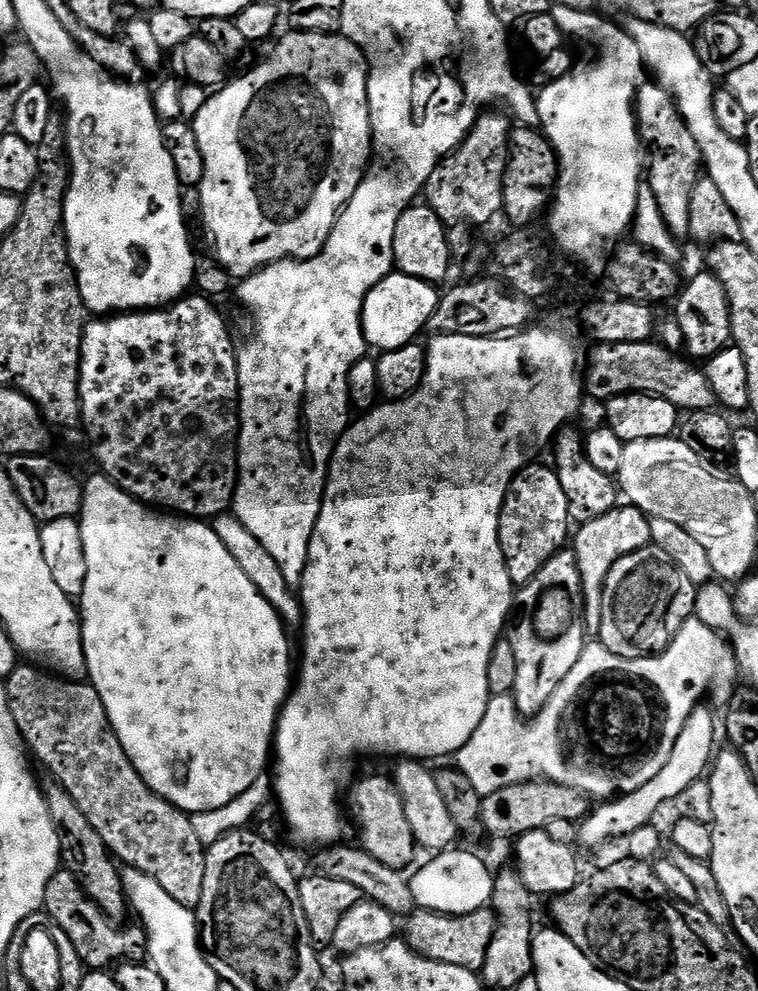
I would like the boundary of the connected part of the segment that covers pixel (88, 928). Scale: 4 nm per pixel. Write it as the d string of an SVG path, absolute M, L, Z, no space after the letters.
M61 870L54 874L54 878L50 878L50 882L46 882L43 911L46 913L47 919L62 926L62 930L66 930L66 938L70 938L74 950L78 950L78 958L84 963L85 969L108 970L125 962L139 964L147 957L148 933L144 931L143 927L120 928L124 926L109 920L107 916L103 916L99 906L82 890L82 886L76 881L72 872Z

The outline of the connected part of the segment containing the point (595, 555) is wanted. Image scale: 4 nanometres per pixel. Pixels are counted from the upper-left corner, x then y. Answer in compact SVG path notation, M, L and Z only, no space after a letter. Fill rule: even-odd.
M617 506L614 510L602 514L602 518L594 518L575 529L570 548L576 553L578 574L582 574L584 631L589 637L599 637L602 626L603 587L606 586L606 578L609 577L610 570L614 569L614 564L624 556L634 554L651 544L650 517L631 506Z

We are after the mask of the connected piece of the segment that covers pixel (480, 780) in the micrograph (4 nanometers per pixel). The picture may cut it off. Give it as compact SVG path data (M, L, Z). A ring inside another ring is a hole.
M695 618L689 619L682 628L678 630L678 634L672 639L672 643L660 655L640 657L637 660L616 657L599 642L585 643L584 649L588 652L592 652L592 656L584 656L584 660L578 658L573 669L570 670L569 674L566 674L566 678L564 678L562 682L558 684L557 689L554 690L553 697L551 697L547 703L550 706L548 712L542 709L542 711L540 711L537 716L533 717L529 723L521 716L520 711L517 710L514 696L510 694L500 695L500 704L494 704L490 700L488 701L486 712L479 722L477 729L474 730L474 734L470 736L470 741L466 742L464 747L460 748L454 756L456 767L462 770L466 778L470 779L470 782L474 785L474 790L477 790L482 798L494 794L497 790L502 790L505 786L523 784L528 780L541 779L547 779L555 784L564 785L568 789L576 789L596 802L607 802L613 799L612 790L614 790L614 786L624 788L624 794L630 793L630 788L634 790L641 789L642 786L646 786L647 782L650 782L651 779L658 776L662 771L662 766L666 766L666 762L670 762L670 758L674 754L674 742L678 742L678 734L682 734L682 726L686 726L686 718L690 718L692 711L703 701L700 699L702 699L708 691L712 691L713 694L716 695L717 702L720 703L721 706L724 706L731 701L738 688L738 683L736 684L736 678L738 679L736 656L732 651L732 645L730 645L728 640L720 635L719 632L715 632L710 626L704 625L700 620ZM610 668L624 668L625 671L637 672L640 676L646 676L656 681L656 684L660 685L660 688L663 689L664 694L670 697L668 705L671 705L671 719L668 721L667 739L664 740L664 745L661 745L661 750L657 753L656 758L652 760L642 772L636 774L636 780L614 780L614 778L604 776L604 774L600 774L600 772L588 770L588 768L580 766L580 764L568 764L568 762L562 760L560 750L556 750L556 748L558 748L558 742L556 742L556 720L558 720L558 714L564 710L564 704L570 702L570 698L572 698L572 696L576 694L576 690L586 682L586 678L594 676L596 672L610 670Z

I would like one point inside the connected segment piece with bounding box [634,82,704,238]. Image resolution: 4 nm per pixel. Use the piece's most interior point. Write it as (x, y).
(676, 168)

